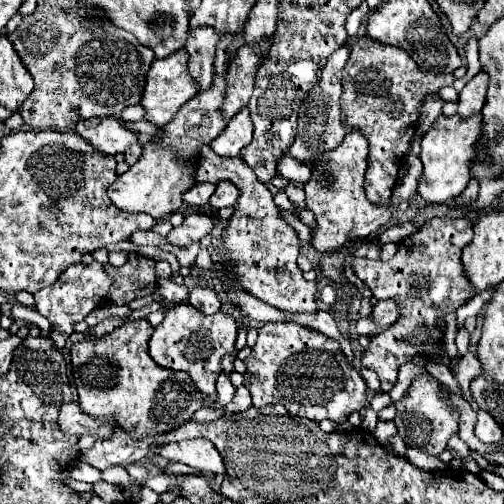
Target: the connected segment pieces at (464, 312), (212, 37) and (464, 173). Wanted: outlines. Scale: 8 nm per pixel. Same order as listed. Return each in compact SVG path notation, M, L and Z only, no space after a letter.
M494 287L488 289L488 291L482 291L480 295L474 295L466 305L462 305L460 311L456 313L458 323L464 323L464 319L470 317L470 315L478 315L482 311L482 307L492 299L492 293L494 293Z
M212 27L194 29L186 41L184 49L190 53L188 73L198 87L198 93L206 91L206 87L210 87L214 81L216 43L218 43L218 33Z
M476 113L470 119L458 119L458 115L452 117L438 117L434 125L428 129L428 133L422 139L422 153L420 161L424 165L422 175L418 179L416 193L430 205L446 203L454 197L458 197L468 181L470 181L470 159L474 155L476 139L480 139L482 133L482 115Z

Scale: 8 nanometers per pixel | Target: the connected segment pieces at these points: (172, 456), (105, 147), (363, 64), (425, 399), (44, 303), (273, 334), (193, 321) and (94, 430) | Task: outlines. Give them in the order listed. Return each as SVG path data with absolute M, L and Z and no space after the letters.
M192 439L192 441L178 441L166 443L158 449L164 459L184 463L198 471L208 471L214 475L224 475L224 463L216 447L208 439Z
M82 119L76 123L76 135L86 139L96 151L118 155L136 143L136 135L128 131L118 119Z
M360 37L352 43L350 59L342 75L342 123L346 131L362 131L370 143L368 171L366 171L366 197L370 203L388 203L392 187L396 185L402 157L406 155L414 137L414 123L420 115L424 97L436 93L440 87L452 85L454 75L422 73L422 69L400 47Z
M424 375L422 379L418 379L412 389L404 395L404 399L396 403L396 409L398 415L394 423L398 435L402 437L408 449L422 449L430 455L440 455L448 447L450 437L458 435L458 413L442 401L442 389L432 375Z
M94 261L88 267L78 263L78 265L70 265L52 287L42 289L42 291L38 291L34 295L36 311L40 315L44 315L50 321L50 325L52 325L48 337L52 339L52 345L56 349L64 349L66 347L68 337L74 333L74 323L82 321L96 305L102 305L102 303L108 301L110 285L112 285L112 279L106 275L106 271L104 271L104 267L100 263Z
M266 323L258 329L258 341L244 363L244 387L248 387L256 409L280 403L294 417L344 423L350 413L368 405L368 385L346 363L340 343L298 323Z
M172 305L166 313L164 321L154 329L154 335L148 343L150 357L166 369L186 371L194 383L194 387L202 393L204 399L216 401L216 379L222 371L220 361L226 353L234 351L234 341L238 333L238 323L234 317L226 313L216 313L212 317L194 309L192 305Z
M72 401L72 403L66 403L62 409L60 409L60 415L58 415L58 427L60 431L64 431L66 435L74 435L74 437L82 437L82 435L92 435L100 441L104 439L110 439L110 431L104 429L96 419L92 419L90 415L84 415L78 407L78 401Z

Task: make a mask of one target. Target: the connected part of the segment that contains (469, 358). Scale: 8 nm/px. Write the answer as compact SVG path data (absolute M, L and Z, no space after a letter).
M472 351L466 353L466 355L460 359L456 367L452 369L452 375L454 375L454 379L458 381L458 387L460 387L460 391L462 391L462 397L464 397L477 412L479 407L472 399L470 391L472 379L476 379L476 377L482 375L482 367L480 367L480 361L476 359L476 355L474 355Z

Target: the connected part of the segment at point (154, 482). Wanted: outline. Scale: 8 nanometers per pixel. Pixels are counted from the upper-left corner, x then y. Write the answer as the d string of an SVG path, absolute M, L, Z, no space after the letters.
M158 475L158 477L154 477L154 479L148 479L148 481L146 481L146 487L150 487L150 489L156 491L156 493L164 493L164 491L168 491L168 487L170 487L170 483L172 483L174 479L178 479L178 477Z

